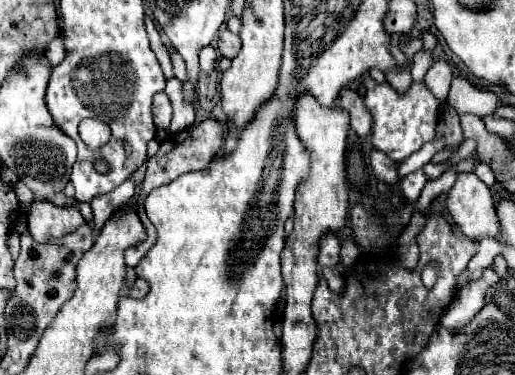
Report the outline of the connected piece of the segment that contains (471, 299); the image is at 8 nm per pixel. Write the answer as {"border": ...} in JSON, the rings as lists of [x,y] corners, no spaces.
{"border":[[[492,265],[484,270],[479,281],[473,281],[465,289],[461,289],[453,299],[453,303],[449,305],[449,309],[443,313],[441,325],[451,329],[469,323],[469,319],[473,319],[473,315],[477,315],[477,311],[481,311],[481,307],[485,305],[487,289],[494,286],[499,279],[496,276],[498,275]]]}

